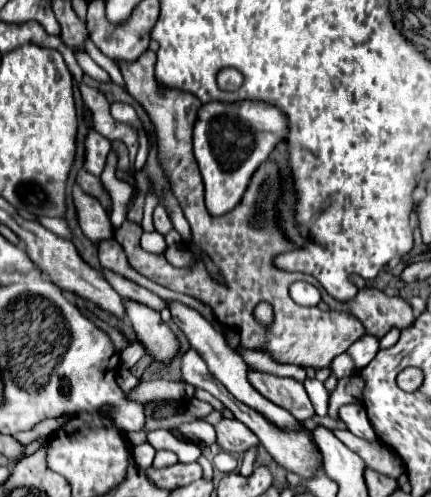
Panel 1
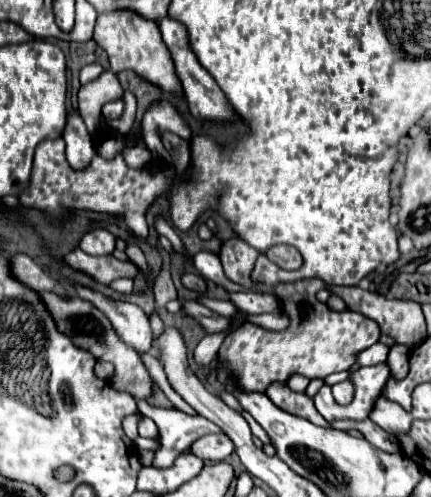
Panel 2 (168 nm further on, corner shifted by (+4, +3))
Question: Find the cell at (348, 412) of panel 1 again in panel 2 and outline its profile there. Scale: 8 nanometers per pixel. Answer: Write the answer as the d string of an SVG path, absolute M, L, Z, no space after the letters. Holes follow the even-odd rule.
M342 381L342 383L336 383L336 385L332 387L332 393L334 393L336 403L346 405L346 403L350 403L350 401L352 401L354 387L352 387L352 385L348 385L348 381Z

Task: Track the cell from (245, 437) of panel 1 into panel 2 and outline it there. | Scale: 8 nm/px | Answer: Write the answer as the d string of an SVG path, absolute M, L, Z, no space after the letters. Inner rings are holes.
M210 433L200 437L198 441L192 443L192 451L200 459L210 459L210 461L224 461L230 453L234 453L234 443L230 443L230 437L226 433Z

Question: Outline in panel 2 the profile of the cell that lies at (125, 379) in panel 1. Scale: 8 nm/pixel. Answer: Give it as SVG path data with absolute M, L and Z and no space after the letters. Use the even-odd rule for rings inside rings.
M138 399L136 403L138 403L138 411L150 417L160 429L162 449L156 451L156 457L154 457L156 467L170 467L174 459L184 449L188 449L190 443L194 443L194 439L200 439L208 433L220 433L220 427L216 427L212 421L200 415L188 415L178 409L152 407L144 399Z

